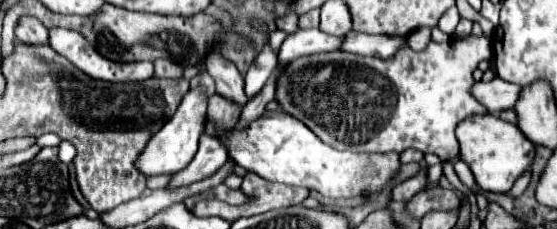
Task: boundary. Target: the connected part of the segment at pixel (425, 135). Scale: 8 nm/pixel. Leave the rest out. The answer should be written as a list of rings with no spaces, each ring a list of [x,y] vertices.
[[[484,35],[448,43],[432,41],[420,53],[404,47],[392,59],[344,51],[304,55],[278,63],[274,99],[284,113],[302,121],[334,149],[402,153],[412,147],[450,161],[458,155],[454,133],[458,123],[474,115],[488,115],[488,109],[470,93],[472,73],[484,59],[492,59],[492,41]]]

